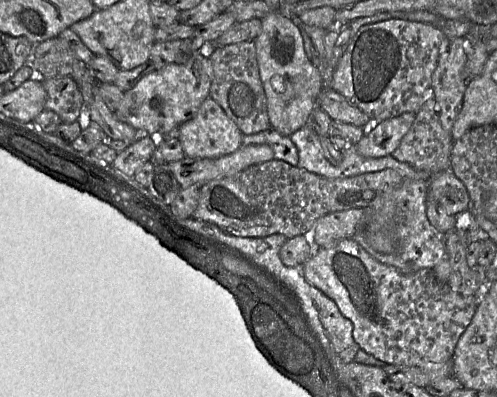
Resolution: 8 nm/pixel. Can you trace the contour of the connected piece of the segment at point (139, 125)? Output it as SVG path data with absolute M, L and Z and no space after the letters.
M194 52L184 64L168 64L144 76L133 88L124 92L114 114L140 134L161 137L196 115L203 101L209 97L212 79L210 59Z

